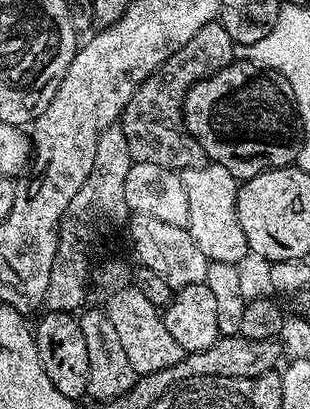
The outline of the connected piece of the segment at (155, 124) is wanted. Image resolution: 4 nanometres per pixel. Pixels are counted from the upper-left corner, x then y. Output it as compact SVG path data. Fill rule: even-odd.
M220 21L198 28L190 44L178 48L170 60L151 74L130 96L119 126L126 132L126 144L133 162L162 164L162 168L183 172L209 165L208 153L194 140L184 123L184 97L195 82L208 78L214 72L226 68L234 60L234 43L230 32Z

